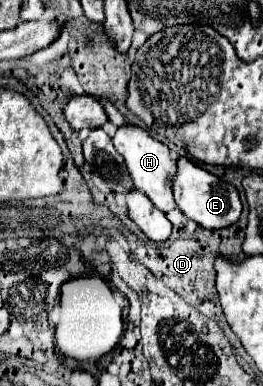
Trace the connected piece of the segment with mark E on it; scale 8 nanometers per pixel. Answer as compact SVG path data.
M179 158L179 162L177 162L177 176L175 176L173 192L175 192L177 208L187 218L193 218L195 222L199 222L203 228L227 228L227 226L235 224L241 216L243 206L241 206L237 188L223 182L221 178L209 174L207 170L203 170L201 166L197 166L195 162L191 162L187 158Z

